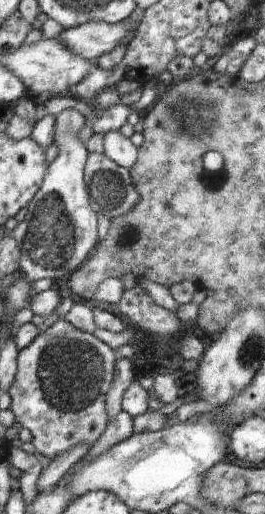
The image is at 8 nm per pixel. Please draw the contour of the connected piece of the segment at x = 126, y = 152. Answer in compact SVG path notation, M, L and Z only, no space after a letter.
M124 130L112 131L103 136L103 153L118 166L130 170L138 158L136 138L126 138Z

